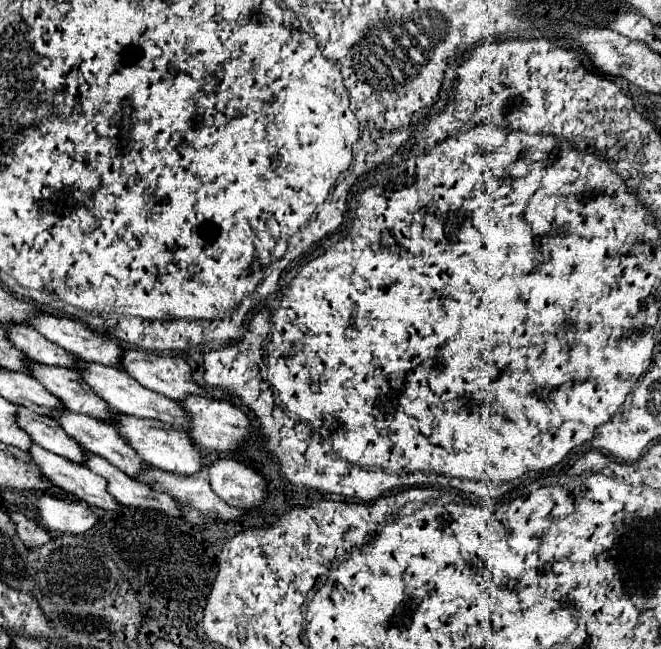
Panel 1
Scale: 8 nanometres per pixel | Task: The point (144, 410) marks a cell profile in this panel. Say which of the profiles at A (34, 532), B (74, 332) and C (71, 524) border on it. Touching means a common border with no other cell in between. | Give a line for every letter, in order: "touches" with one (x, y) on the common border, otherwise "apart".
A: apart
B: touches (97, 362)
C: apart

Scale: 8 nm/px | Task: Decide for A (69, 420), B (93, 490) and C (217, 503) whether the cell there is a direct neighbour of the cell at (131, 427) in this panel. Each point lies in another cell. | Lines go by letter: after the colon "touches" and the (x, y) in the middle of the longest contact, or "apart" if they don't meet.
A: touches (128, 444)
B: apart
C: touches (173, 472)

